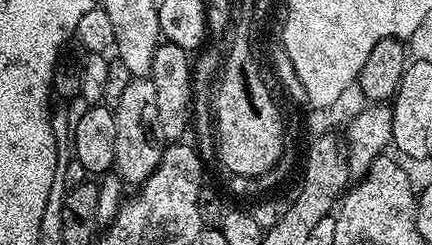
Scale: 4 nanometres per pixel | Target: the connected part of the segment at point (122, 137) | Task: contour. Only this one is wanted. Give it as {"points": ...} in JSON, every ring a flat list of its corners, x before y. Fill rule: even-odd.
{"points":[[133,78,122,98,114,106,114,171,128,186,139,186,150,178,166,147,164,135,158,126,158,94,151,78]]}

